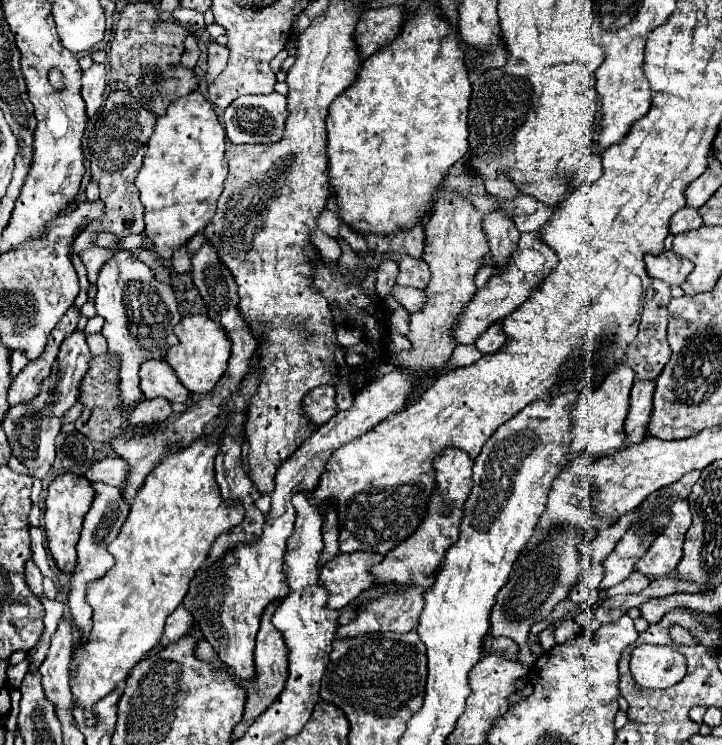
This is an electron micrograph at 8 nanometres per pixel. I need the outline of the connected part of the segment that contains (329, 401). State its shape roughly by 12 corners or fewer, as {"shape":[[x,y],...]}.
{"shape":[[335,384],[315,386],[301,408],[313,428],[337,414]]}

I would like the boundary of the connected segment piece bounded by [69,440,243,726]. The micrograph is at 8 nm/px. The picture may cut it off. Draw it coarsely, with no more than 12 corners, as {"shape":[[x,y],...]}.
{"shape":[[217,444],[167,454],[87,588],[71,710],[117,690],[161,642],[217,536]]}

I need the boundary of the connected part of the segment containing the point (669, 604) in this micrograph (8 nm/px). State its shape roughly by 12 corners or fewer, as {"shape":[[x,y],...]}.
{"shape":[[675,594],[651,598],[641,604],[641,616],[649,624],[679,606]]}

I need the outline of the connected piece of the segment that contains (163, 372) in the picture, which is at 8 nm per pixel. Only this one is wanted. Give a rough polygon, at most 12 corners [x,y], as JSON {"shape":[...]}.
{"shape":[[165,360],[143,362],[139,378],[145,398],[187,402]]}

